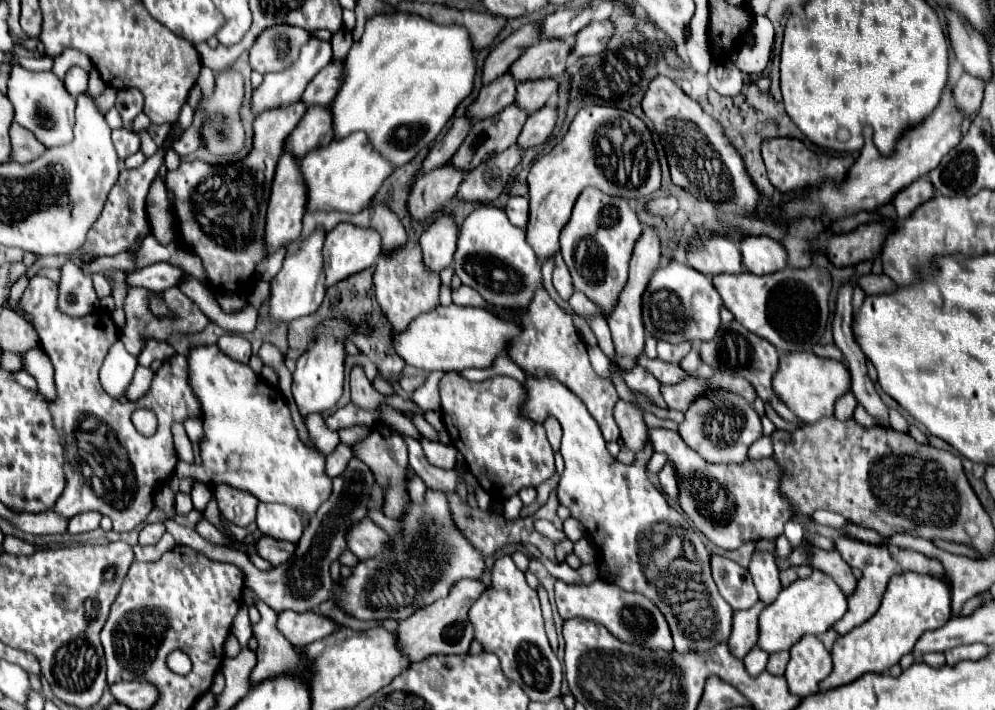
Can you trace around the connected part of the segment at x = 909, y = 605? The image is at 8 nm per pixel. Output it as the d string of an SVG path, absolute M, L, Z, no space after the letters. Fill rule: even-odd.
M915 572L893 576L889 580L879 610L863 626L857 626L849 634L839 636L835 640L831 650L833 670L825 680L819 682L819 690L825 692L849 684L859 676L863 676L865 672L875 674L887 672L893 664L899 664L901 656L913 650L917 638L925 630L941 628L949 618L951 618L951 590L947 588L945 582Z

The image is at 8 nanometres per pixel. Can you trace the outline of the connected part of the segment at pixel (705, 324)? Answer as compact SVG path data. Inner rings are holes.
M677 260L659 266L649 280L647 294L643 294L645 328L655 340L667 340L671 344L713 338L721 326L721 308L721 296L713 290L711 278Z

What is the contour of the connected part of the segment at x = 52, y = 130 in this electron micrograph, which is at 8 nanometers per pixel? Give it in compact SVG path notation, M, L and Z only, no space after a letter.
M21 64L11 66L7 96L15 108L15 122L31 130L47 148L69 144L73 140L75 98L65 90L63 82L53 72L33 72Z

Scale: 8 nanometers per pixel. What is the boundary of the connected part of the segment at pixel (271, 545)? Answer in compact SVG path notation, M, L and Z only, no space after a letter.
M263 536L257 542L259 556L269 560L273 566L279 566L279 564L287 562L293 556L293 550L295 550L295 544L289 544L289 542L283 542L283 540L275 540L275 538L269 538L269 536Z

